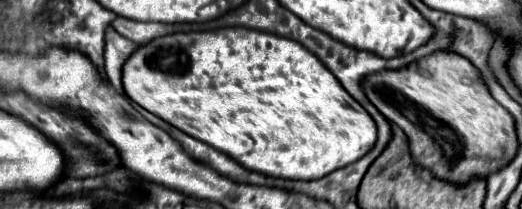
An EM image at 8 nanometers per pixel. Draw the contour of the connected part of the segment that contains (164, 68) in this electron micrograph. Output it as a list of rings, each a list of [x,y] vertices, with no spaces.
[[[226,27],[226,29],[202,31],[202,33],[172,33],[172,35],[164,35],[164,37],[148,41],[148,43],[142,43],[122,65],[122,87],[124,87],[124,93],[134,103],[138,103],[142,109],[154,113],[156,117],[160,117],[166,123],[178,127],[180,131],[192,135],[194,139],[200,139],[200,141],[212,145],[214,149],[230,155],[240,165],[248,167],[252,171],[264,173],[264,175],[272,175],[272,177],[288,177],[288,179],[296,177],[296,179],[306,179],[306,181],[316,179],[316,177],[324,177],[324,173],[332,173],[332,169],[342,169],[344,165],[358,161],[376,143],[376,123],[372,121],[372,117],[368,117],[368,113],[362,109],[362,105],[356,105],[356,101],[336,81],[336,77],[332,77],[332,73],[328,73],[328,69],[324,69],[324,65],[320,65],[320,59],[316,59],[314,53],[308,53],[308,49],[304,49],[300,43],[296,43],[292,39],[264,33],[264,31],[256,31],[256,29]]]

